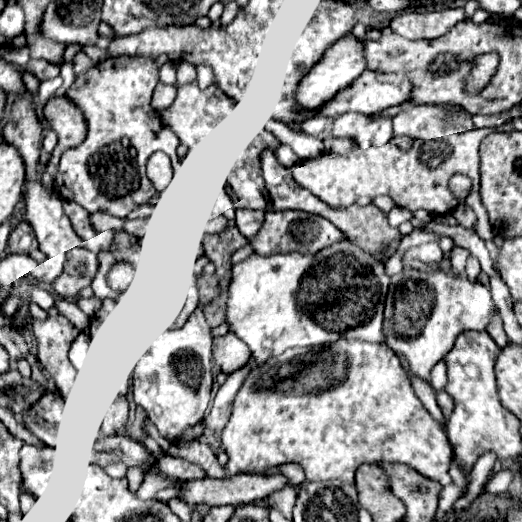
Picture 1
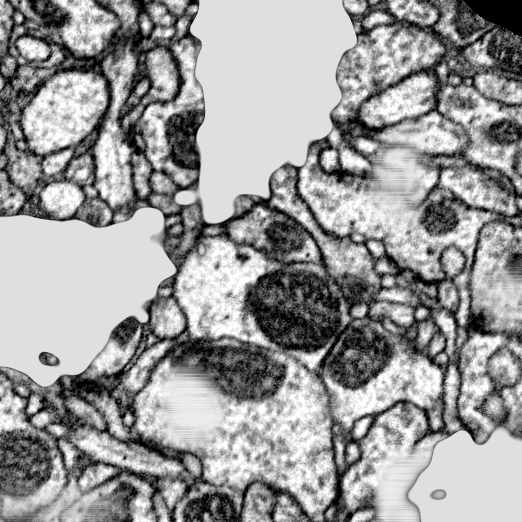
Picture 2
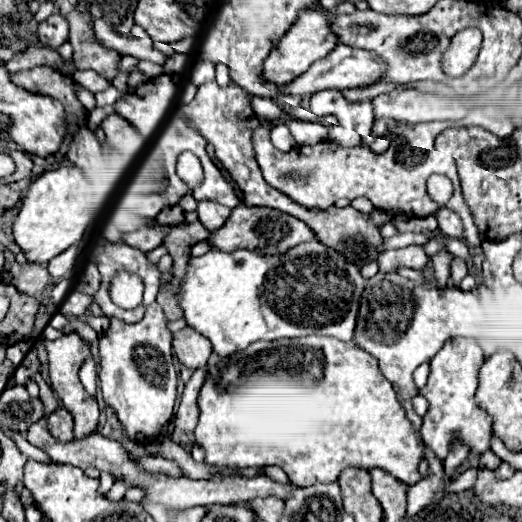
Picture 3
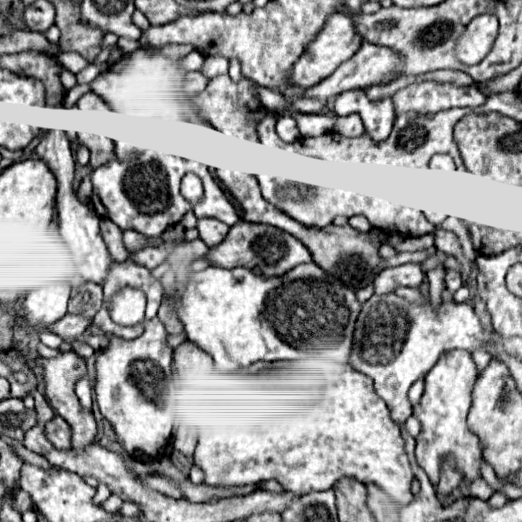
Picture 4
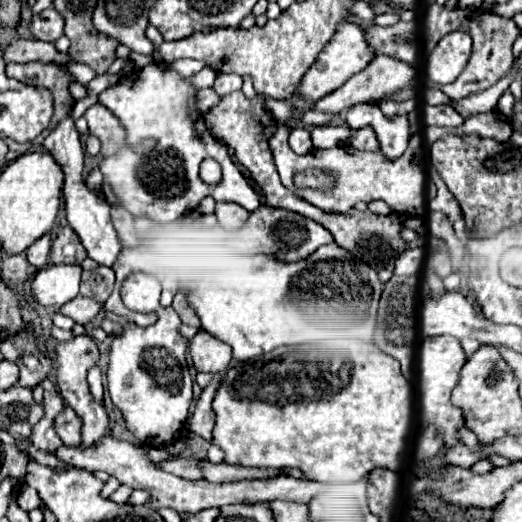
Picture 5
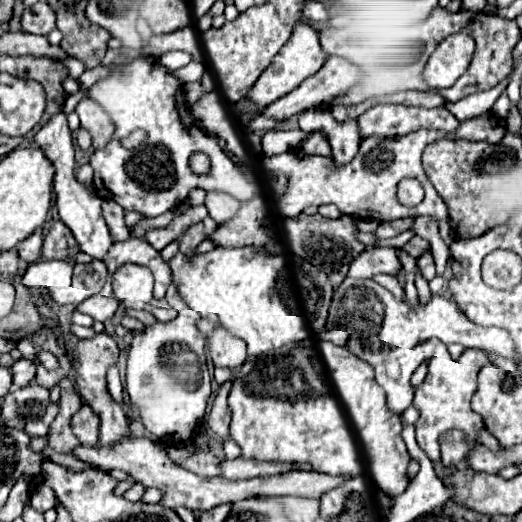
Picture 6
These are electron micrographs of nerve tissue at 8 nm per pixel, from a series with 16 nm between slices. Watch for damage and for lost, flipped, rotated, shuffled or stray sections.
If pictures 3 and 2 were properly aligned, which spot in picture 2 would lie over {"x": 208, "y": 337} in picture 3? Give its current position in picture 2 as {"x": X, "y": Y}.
{"x": 186, "y": 315}

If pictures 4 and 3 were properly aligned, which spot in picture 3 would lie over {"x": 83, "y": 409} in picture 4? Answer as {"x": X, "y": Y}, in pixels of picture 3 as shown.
{"x": 87, "y": 397}

